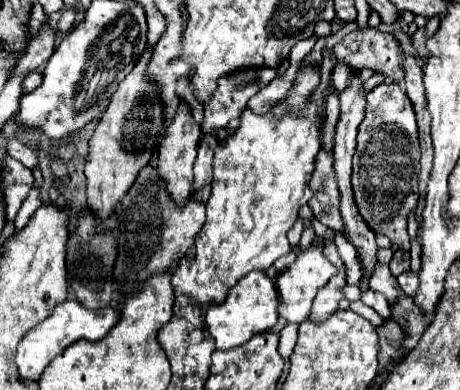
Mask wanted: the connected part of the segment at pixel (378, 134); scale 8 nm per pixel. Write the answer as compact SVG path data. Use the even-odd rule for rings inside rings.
M379 84L367 94L367 114L359 126L357 134L357 152L353 156L353 192L359 212L365 222L377 234L385 234L395 246L401 250L409 250L409 234L407 234L407 218L417 206L417 178L419 178L419 140L417 140L417 122L411 100L401 90L399 84Z

